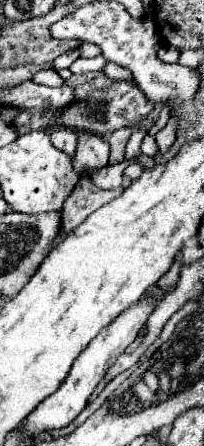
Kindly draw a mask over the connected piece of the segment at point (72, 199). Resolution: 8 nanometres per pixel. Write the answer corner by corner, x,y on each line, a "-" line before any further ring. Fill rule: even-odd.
82,176
72,196
68,196
68,200
64,202
62,218
60,218
60,236
70,234
86,216
90,216
94,210
120,196
122,190
124,190
122,186
114,190
100,190
92,184
88,176

